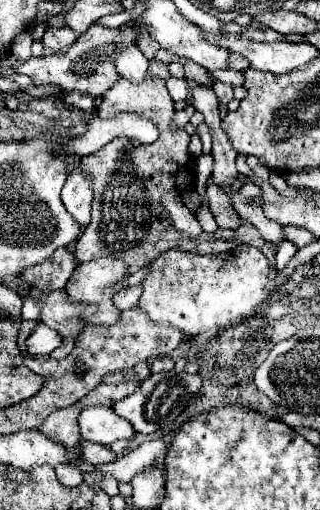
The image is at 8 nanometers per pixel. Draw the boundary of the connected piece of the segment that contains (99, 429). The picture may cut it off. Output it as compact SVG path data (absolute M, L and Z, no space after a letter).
M89 406L79 416L79 428L81 438L89 442L97 442L103 446L113 444L115 440L131 440L135 436L133 426L123 420L121 416L115 416L113 408L109 406Z

